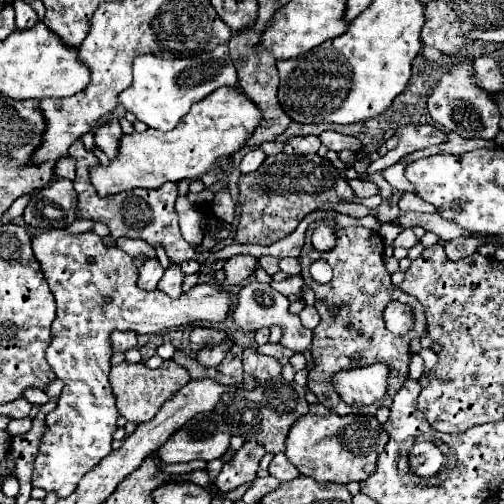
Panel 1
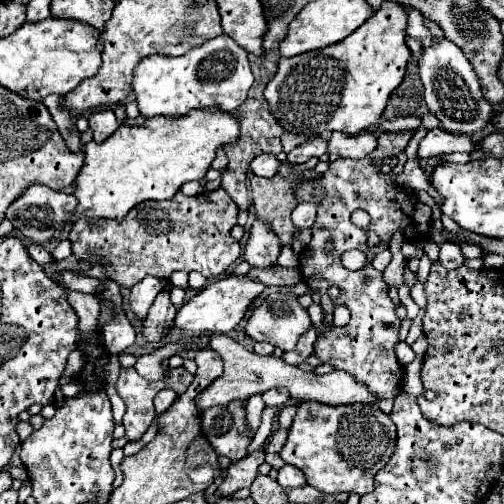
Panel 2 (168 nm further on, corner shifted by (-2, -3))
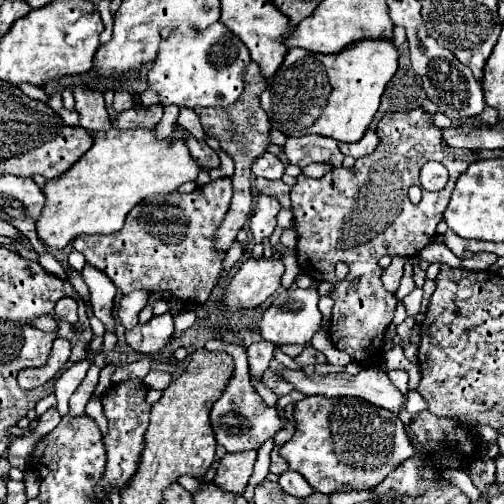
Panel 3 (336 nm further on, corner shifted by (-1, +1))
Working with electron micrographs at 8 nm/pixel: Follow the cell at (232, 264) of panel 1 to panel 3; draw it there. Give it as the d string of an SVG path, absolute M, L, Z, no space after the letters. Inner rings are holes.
M259 196L257 198L257 204L253 208L253 216L249 220L249 228L253 232L253 238L257 244L263 242L263 238L269 238L277 226L275 218L277 218L277 212L281 210L279 202L271 196Z

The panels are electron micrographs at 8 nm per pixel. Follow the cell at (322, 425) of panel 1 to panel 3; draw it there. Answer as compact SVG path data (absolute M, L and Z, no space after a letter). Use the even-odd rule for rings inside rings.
M307 396L295 404L293 420L295 434L281 446L281 456L321 494L371 490L395 464L415 454L405 424L393 412L363 400Z

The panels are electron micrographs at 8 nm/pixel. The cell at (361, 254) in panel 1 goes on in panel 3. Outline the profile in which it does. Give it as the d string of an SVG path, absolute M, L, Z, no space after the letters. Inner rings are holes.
M421 108L409 110L409 112L393 112L385 114L381 122L377 124L377 132L381 132L379 146L373 154L359 158L353 168L331 168L323 178L307 178L301 174L297 178L297 184L291 188L291 204L293 204L293 216L295 216L295 230L297 230L297 260L301 274L307 274L313 280L319 282L331 282L333 290L329 296L333 298L333 314L329 324L329 338L335 348L347 352L353 362L361 364L363 368L369 366L381 366L383 364L383 340L387 326L393 320L393 312L397 308L395 294L387 292L381 284L381 268L377 264L379 256L389 254L390 256L400 255L411 258L427 244L435 240L435 228L439 220L443 218L445 206L449 202L451 190L455 186L457 176L467 170L467 166L475 160L475 152L471 150L457 150L443 146L441 130L433 126L431 114L423 112ZM435 160L441 162L449 170L449 182L441 192L427 192L423 190L423 198L419 204L413 204L407 196L407 190L417 184L419 186L419 170L425 162ZM345 262L349 266L349 274L345 280L335 278L335 264Z

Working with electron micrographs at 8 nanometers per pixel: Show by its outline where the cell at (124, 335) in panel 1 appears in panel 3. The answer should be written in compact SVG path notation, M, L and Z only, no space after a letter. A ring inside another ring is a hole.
M85 264L83 268L83 280L89 286L89 296L91 296L91 306L93 306L93 314L105 324L107 330L115 332L115 318L113 318L113 298L117 294L115 284L97 268L93 268L91 264Z

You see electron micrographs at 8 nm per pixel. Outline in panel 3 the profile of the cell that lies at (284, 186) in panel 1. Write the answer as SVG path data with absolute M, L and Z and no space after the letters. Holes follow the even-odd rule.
M257 178L257 192L259 194L267 194L279 200L279 204L283 208L291 208L291 200L289 200L289 188L281 182L281 180L267 180L267 178Z

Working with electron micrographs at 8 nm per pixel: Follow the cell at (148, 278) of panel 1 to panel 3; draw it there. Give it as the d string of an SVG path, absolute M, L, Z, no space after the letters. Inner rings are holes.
M135 290L135 292L131 292L131 294L127 294L127 296L121 298L117 314L119 314L121 324L127 330L131 330L135 324L139 324L139 312L145 308L147 298L149 298L147 290Z

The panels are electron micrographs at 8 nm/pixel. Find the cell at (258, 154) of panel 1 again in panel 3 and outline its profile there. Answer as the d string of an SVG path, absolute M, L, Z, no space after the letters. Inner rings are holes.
M265 152L263 156L259 156L259 158L253 162L251 170L253 170L253 176L263 176L263 178L267 178L267 180L279 180L279 178L283 176L285 166L283 166L283 162L281 162L277 156Z

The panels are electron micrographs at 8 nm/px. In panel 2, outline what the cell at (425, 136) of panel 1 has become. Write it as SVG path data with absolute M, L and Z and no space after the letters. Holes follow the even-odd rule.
M430 130L426 138L422 138L418 148L418 158L432 158L438 154L452 154L452 152L474 152L476 142L472 136L464 134L450 134L446 130Z

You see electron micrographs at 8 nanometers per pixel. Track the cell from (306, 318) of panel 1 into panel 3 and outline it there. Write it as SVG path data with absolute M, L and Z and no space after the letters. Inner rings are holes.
M305 346L303 352L301 352L299 356L295 356L293 360L295 360L299 366L307 366L307 364L319 364L319 362L325 362L325 356L323 356L319 350L315 350L313 346Z

